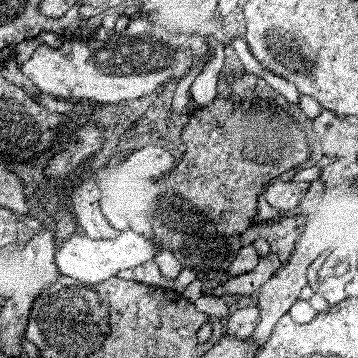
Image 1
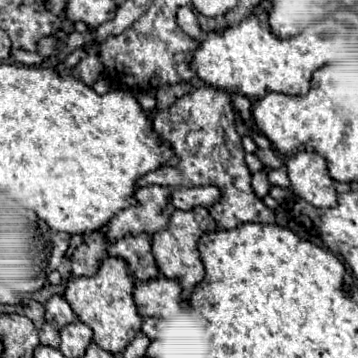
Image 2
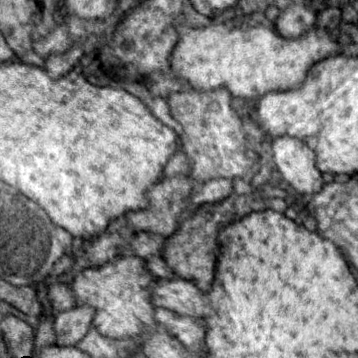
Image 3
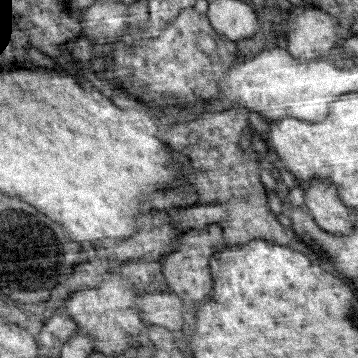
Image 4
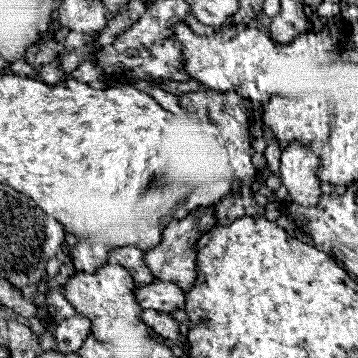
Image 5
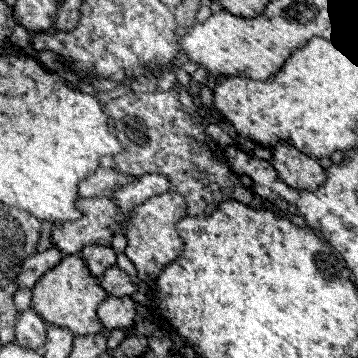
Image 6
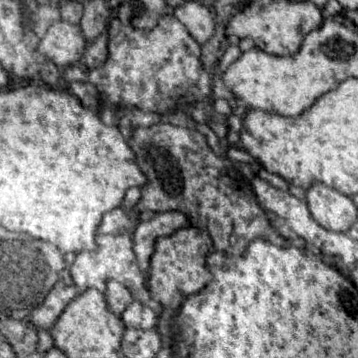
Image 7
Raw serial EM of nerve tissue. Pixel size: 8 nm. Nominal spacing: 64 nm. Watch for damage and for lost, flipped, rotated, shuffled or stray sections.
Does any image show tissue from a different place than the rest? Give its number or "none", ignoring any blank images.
1

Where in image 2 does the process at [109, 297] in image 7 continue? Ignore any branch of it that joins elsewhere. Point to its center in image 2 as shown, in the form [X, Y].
[137, 252]

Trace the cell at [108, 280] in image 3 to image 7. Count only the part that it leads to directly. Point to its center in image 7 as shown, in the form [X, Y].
[88, 332]

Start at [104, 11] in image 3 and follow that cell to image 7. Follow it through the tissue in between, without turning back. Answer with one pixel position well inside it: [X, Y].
[63, 46]

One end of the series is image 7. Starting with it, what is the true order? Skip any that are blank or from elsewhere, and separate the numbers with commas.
7, 6, 4, 2, 5, 3

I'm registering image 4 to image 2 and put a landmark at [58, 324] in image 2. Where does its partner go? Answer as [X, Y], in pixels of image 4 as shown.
[60, 336]

